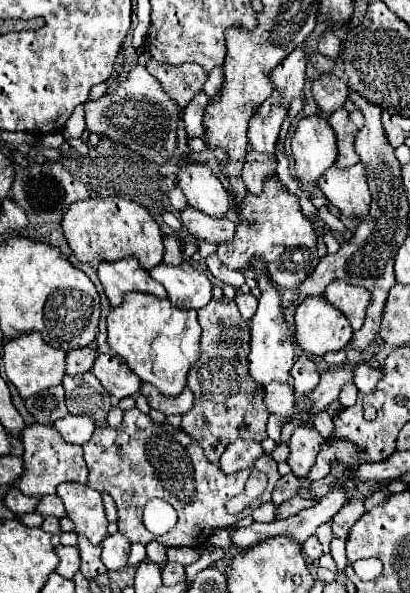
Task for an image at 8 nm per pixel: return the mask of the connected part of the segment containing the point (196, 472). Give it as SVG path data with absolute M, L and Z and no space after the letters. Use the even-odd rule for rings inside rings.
M137 407L125 411L123 423L119 427L97 427L93 437L83 445L83 451L89 469L87 485L97 489L99 493L109 493L113 497L119 515L119 531L125 533L125 537L131 539L131 543L147 543L155 539L165 547L199 547L199 543L207 541L209 537L207 527L231 527L243 517L251 515L255 507L269 501L273 487L281 477L277 471L277 463L271 457L261 455L255 461L255 467L259 471L265 471L269 477L265 493L241 513L229 515L225 509L225 501L233 495L243 493L251 469L241 469L231 475L223 473L219 463L209 463L209 459L205 459L201 445L197 445L195 439L191 439L185 431L169 423L153 423L149 415L141 413ZM153 497L171 503L171 507L179 515L175 529L161 537L151 535L141 521L143 507Z

